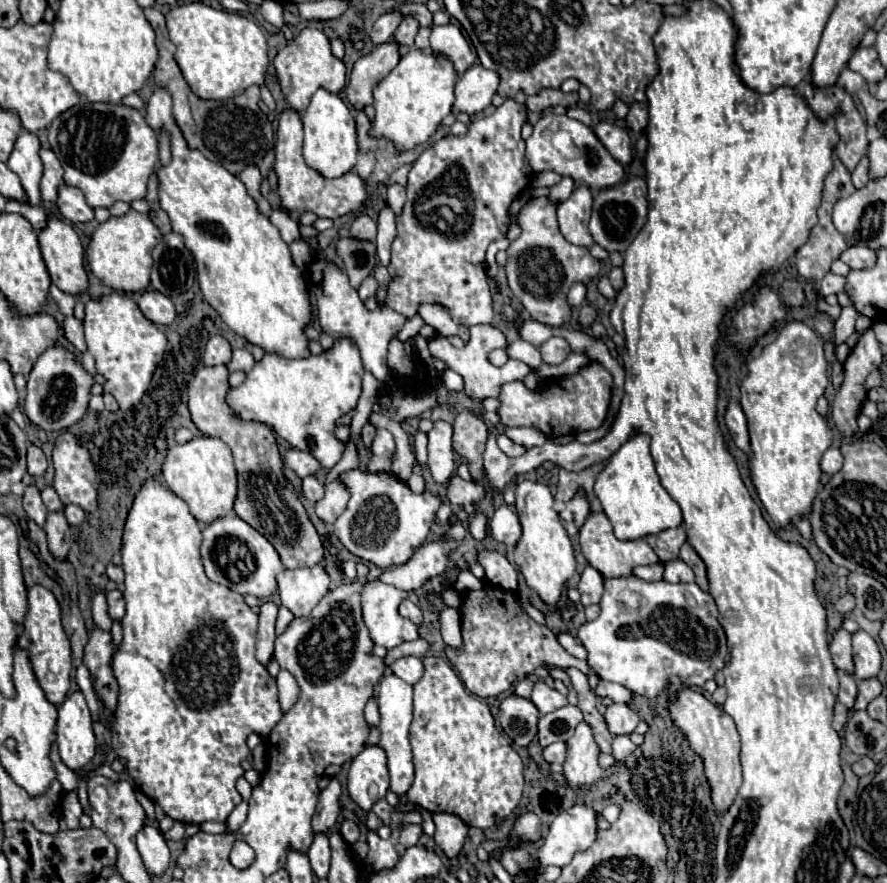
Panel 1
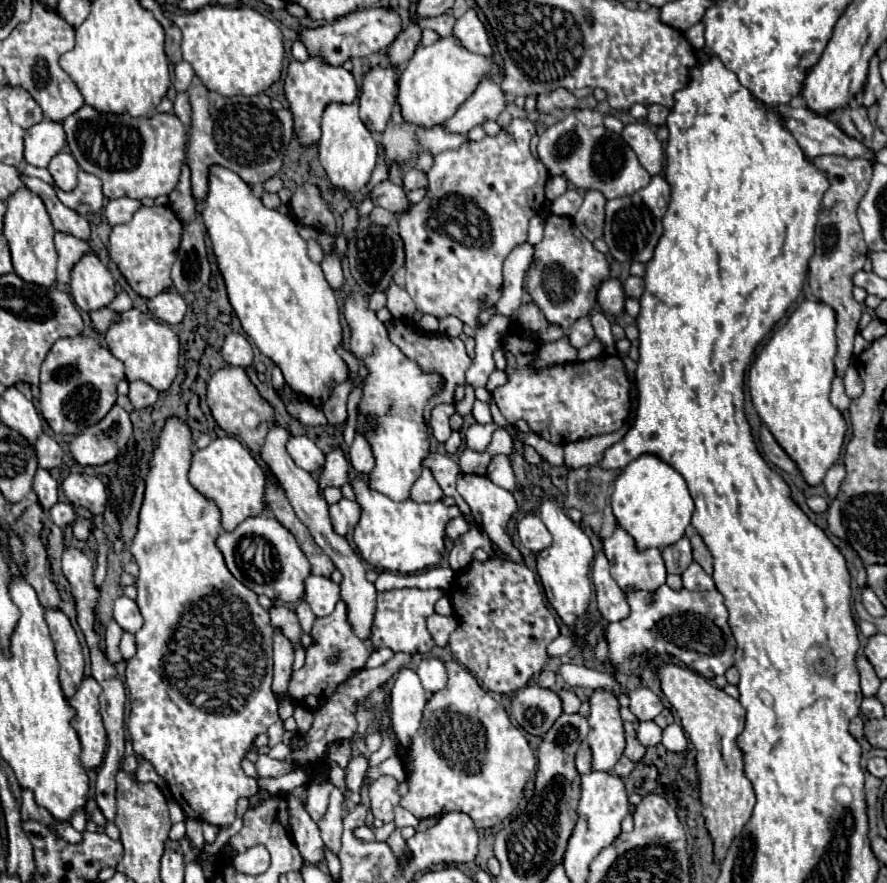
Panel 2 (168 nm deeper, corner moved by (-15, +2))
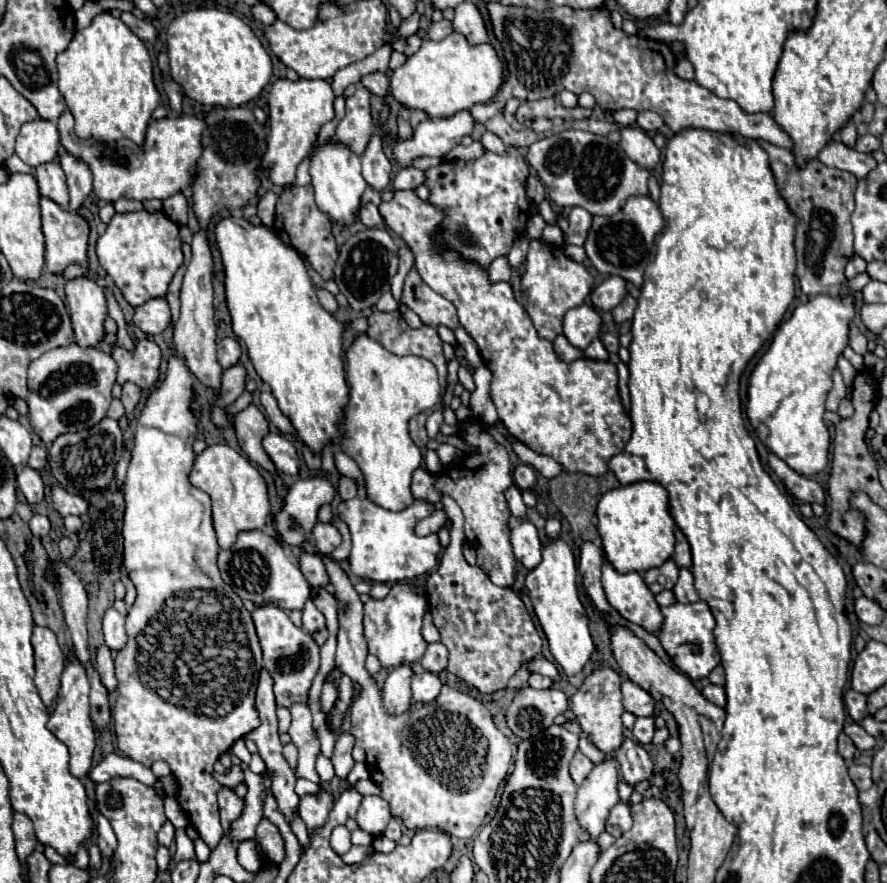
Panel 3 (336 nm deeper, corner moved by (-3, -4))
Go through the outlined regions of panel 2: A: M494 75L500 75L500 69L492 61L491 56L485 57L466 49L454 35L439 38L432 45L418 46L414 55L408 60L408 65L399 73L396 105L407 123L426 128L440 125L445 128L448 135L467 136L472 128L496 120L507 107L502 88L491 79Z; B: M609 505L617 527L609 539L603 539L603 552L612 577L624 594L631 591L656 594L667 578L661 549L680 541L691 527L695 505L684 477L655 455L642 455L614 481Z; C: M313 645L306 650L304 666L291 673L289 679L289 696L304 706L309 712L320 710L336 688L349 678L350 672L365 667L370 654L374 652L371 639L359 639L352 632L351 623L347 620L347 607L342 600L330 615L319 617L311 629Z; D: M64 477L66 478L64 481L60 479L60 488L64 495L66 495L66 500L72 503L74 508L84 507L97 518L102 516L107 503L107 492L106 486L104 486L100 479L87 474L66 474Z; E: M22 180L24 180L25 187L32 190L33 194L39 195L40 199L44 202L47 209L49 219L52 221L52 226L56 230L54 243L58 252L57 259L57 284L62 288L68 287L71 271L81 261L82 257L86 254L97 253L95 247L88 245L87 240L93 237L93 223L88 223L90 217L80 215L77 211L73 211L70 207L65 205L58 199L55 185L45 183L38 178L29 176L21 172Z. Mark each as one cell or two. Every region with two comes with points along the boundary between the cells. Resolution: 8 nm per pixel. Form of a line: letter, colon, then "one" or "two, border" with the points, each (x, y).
A: two, border (490, 78), (486, 76), (443, 125)
B: two, border (617, 526), (619, 525), (631, 537), (638, 550), (648, 547), (660, 550)
C: one
D: one
E: two, border (56, 232), (72, 234), (86, 241)

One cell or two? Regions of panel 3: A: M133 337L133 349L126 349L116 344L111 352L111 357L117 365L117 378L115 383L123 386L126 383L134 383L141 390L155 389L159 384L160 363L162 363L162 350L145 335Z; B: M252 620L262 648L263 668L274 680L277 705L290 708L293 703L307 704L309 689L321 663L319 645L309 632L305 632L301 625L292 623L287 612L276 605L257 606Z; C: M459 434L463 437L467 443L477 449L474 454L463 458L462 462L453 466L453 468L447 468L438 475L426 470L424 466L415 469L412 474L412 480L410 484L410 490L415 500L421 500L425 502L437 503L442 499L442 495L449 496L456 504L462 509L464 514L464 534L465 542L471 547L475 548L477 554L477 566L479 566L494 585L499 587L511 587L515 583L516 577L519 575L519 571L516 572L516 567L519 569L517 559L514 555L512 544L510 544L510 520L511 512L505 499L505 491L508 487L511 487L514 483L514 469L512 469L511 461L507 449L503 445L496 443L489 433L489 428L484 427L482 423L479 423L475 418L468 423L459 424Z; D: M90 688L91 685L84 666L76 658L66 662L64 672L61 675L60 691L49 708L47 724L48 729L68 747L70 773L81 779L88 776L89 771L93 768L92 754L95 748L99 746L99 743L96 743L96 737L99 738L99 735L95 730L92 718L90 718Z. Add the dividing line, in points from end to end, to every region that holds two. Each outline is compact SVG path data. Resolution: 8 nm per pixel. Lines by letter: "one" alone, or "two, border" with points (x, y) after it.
A: one
B: one
C: one
D: one

